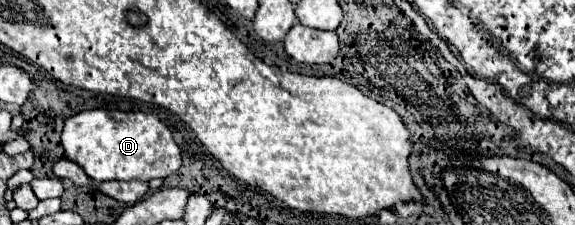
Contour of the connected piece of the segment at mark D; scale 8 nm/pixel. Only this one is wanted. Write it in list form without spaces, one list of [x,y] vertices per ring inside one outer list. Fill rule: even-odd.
[[[82,110],[82,112],[78,112],[78,114],[74,114],[74,116],[70,116],[70,118],[66,118],[64,120],[64,130],[62,130],[62,138],[60,138],[60,144],[64,146],[64,156],[70,160],[70,162],[74,162],[74,164],[78,164],[92,180],[98,180],[98,182],[102,182],[102,180],[140,180],[140,182],[150,182],[152,178],[168,178],[170,174],[174,174],[174,172],[178,172],[178,168],[182,166],[182,158],[180,158],[180,148],[178,148],[178,144],[174,142],[174,138],[172,138],[172,132],[160,122],[160,118],[156,116],[156,114],[146,114],[146,112],[122,112],[122,110]]]

